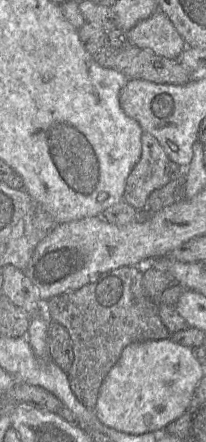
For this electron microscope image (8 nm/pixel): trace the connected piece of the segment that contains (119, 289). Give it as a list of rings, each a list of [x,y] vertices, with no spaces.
[[[139,266],[120,267],[102,274],[96,281],[80,289],[56,295],[44,303],[47,319],[60,323],[69,333],[74,353],[74,361],[68,372],[70,387],[76,398],[91,411],[95,410],[105,377],[119,360],[125,347],[148,340],[164,340],[171,336],[159,316],[159,303],[146,295],[142,279],[143,273]]]

